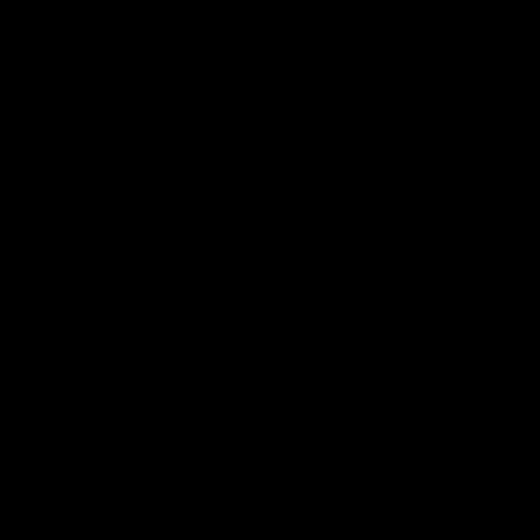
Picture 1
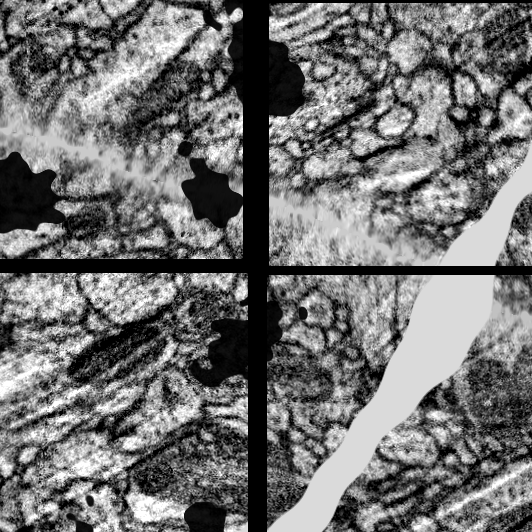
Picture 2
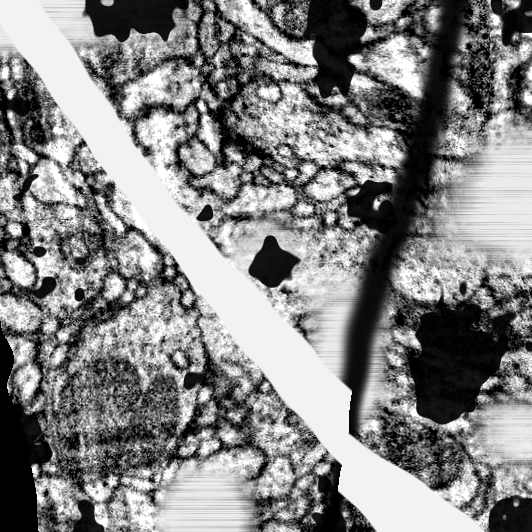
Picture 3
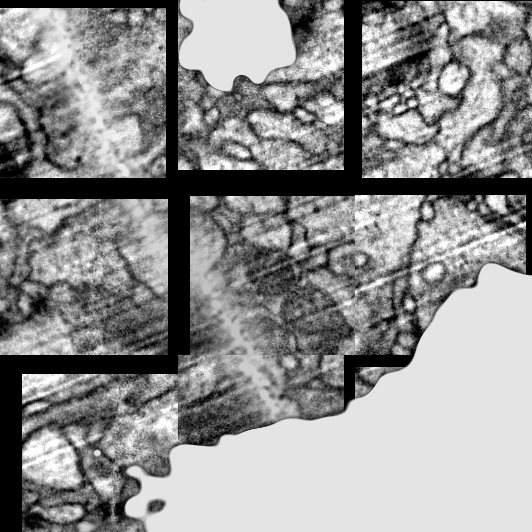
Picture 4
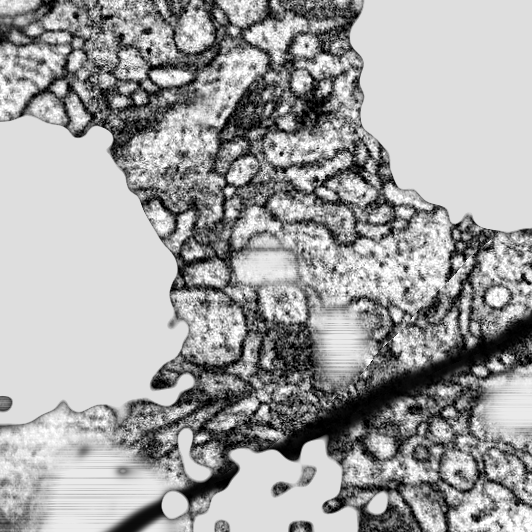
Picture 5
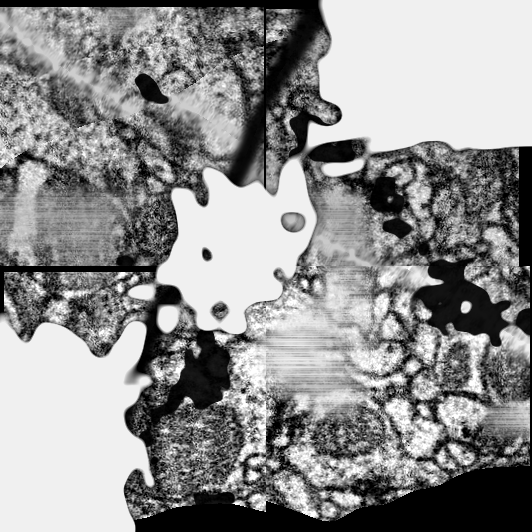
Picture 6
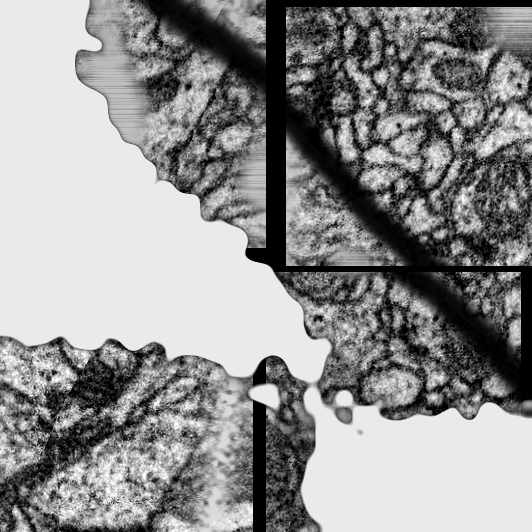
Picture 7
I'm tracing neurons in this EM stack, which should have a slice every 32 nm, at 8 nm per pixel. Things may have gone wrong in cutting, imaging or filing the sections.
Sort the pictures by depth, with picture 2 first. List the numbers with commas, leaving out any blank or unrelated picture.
2, 3, 4, 5, 6, 7

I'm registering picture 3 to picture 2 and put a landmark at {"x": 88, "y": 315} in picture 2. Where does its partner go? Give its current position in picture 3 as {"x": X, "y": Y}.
{"x": 493, "y": 287}

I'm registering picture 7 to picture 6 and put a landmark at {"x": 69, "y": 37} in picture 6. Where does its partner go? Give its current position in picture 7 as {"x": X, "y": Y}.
{"x": 16, "y": 442}

